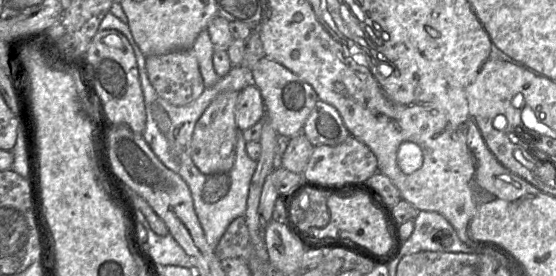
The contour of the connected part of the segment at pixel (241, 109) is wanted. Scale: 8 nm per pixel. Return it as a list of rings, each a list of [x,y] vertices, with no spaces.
[[[253,84],[240,91],[235,108],[237,128],[244,131],[265,117],[265,107],[259,89]]]

